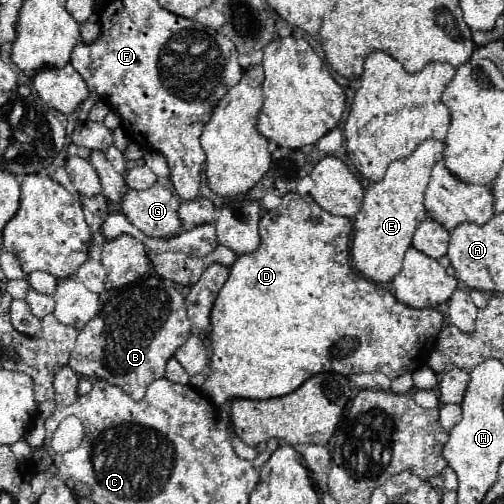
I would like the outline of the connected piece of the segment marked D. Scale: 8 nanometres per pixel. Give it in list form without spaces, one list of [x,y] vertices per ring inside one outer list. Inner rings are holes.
[[[286,193],[282,197],[282,205],[278,211],[266,211],[266,215],[260,221],[260,247],[254,253],[240,255],[236,263],[230,267],[230,275],[224,283],[224,287],[218,291],[218,297],[212,305],[208,323],[210,329],[206,333],[206,339],[212,347],[210,355],[210,375],[206,375],[206,381],[200,389],[200,393],[210,399],[216,407],[224,407],[234,399],[272,399],[272,397],[282,397],[298,389],[308,377],[322,373],[322,371],[338,371],[342,375],[354,375],[354,373],[364,373],[364,371],[382,371],[390,379],[400,377],[402,373],[414,373],[420,367],[426,365],[428,355],[436,347],[436,339],[442,329],[442,315],[436,309],[414,309],[404,303],[400,303],[392,293],[384,291],[382,287],[362,279],[356,275],[350,255],[348,255],[348,233],[350,233],[350,223],[344,217],[336,217],[328,211],[324,211],[310,195],[298,195],[298,193]]]

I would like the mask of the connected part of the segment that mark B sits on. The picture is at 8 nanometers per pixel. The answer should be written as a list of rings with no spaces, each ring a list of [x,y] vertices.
[[[156,275],[118,289],[100,307],[96,319],[90,319],[80,329],[68,365],[78,375],[104,379],[126,391],[134,401],[140,401],[148,383],[164,375],[164,367],[174,355],[176,345],[182,345],[190,335],[182,303],[182,295]]]

